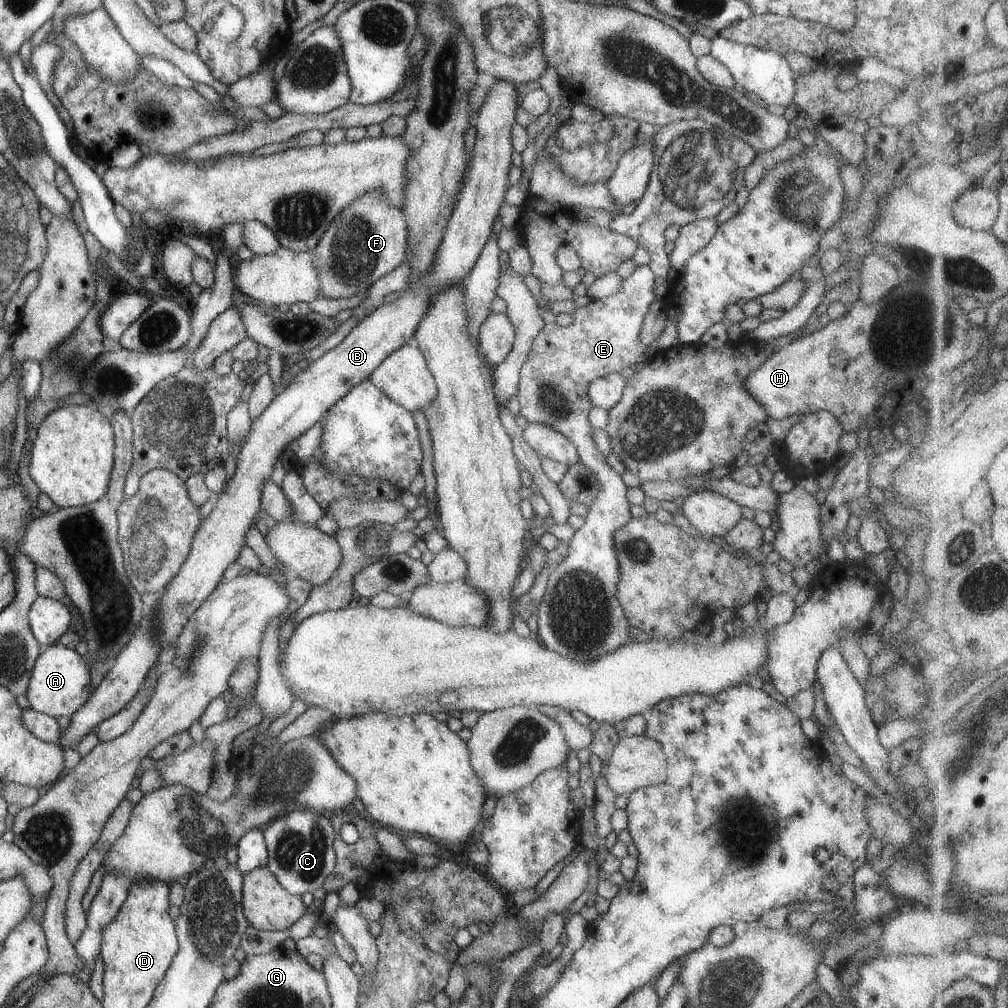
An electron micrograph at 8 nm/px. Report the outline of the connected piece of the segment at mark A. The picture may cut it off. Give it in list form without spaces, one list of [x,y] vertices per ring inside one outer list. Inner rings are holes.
[[[56,642],[42,649],[41,657],[34,666],[26,697],[33,710],[58,719],[60,716],[72,716],[78,712],[92,696],[90,687],[91,673],[86,658],[80,656],[74,647],[68,648]]]

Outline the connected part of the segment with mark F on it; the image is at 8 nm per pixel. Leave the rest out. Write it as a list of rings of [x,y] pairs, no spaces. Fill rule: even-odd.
[[[374,190],[372,194],[366,192],[358,196],[350,206],[340,210],[340,214],[334,218],[330,228],[324,232],[314,251],[314,266],[318,274],[318,284],[320,284],[320,297],[330,300],[341,300],[365,295],[380,278],[387,276],[405,262],[408,250],[408,226],[405,215],[394,208],[388,206],[386,198]]]

